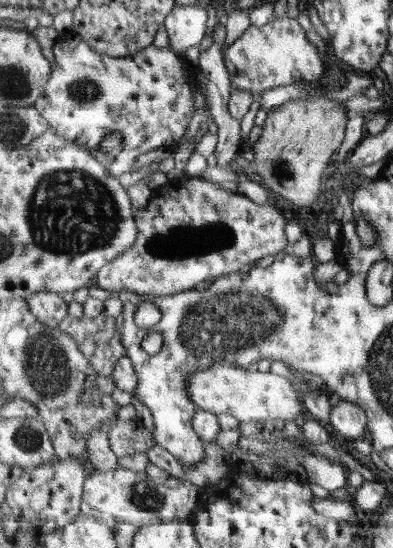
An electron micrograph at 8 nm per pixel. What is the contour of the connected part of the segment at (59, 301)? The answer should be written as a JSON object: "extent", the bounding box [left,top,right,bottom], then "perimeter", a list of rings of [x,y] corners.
{"extent":[27,292,67,328],"perimeter":[[[35,292],[27,300],[31,305],[28,311],[35,313],[42,324],[57,328],[67,316],[67,302],[60,293]]]}

